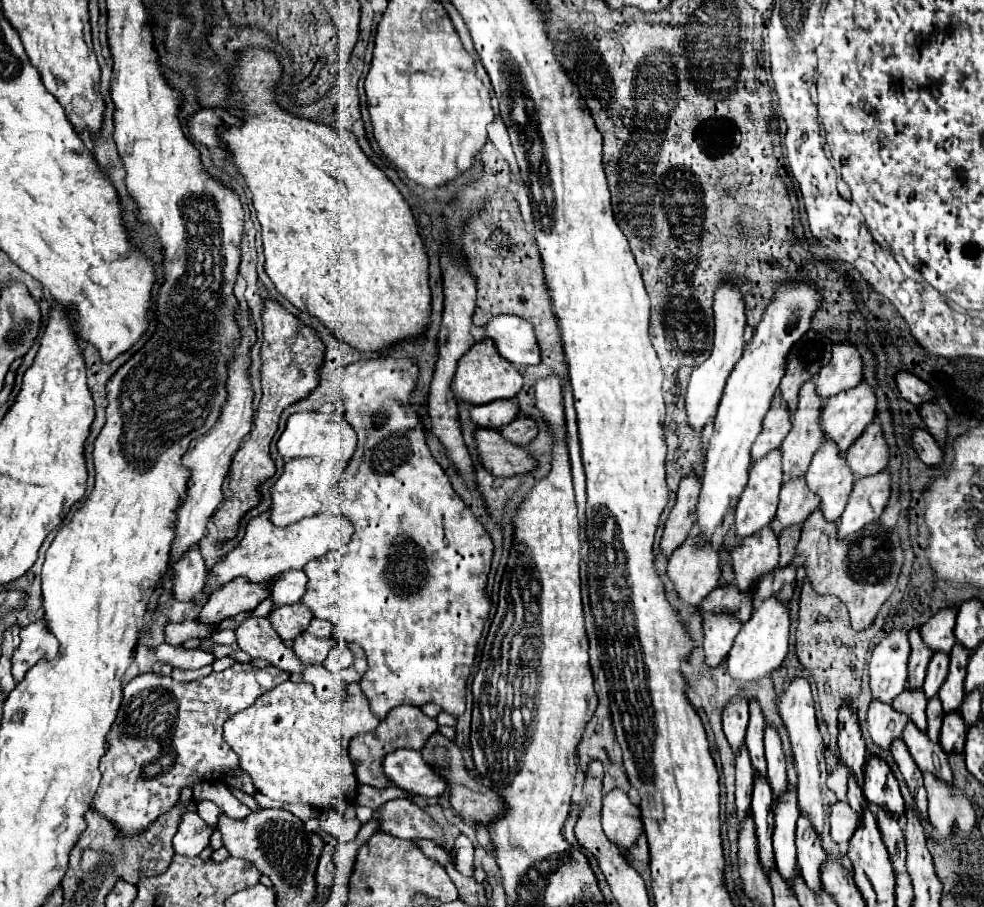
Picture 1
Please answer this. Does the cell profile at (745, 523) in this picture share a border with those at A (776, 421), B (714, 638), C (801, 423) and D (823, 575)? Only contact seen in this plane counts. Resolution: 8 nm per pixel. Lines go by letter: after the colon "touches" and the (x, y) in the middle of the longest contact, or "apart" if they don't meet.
A: touches (765, 455)
B: apart
C: touches (781, 465)
D: apart

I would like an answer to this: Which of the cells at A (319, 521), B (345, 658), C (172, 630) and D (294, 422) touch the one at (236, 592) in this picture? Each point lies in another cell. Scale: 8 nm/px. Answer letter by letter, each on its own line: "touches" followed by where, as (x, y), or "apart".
A: touches (236, 578)
B: apart
C: touches (205, 624)
D: apart

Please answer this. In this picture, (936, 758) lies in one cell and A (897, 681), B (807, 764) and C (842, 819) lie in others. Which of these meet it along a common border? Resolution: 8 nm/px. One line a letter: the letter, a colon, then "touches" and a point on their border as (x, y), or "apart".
A: apart
B: apart
C: apart

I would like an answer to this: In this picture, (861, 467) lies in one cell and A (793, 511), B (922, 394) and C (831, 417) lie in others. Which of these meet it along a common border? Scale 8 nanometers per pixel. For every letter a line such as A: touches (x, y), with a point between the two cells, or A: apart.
A: apart
B: apart
C: touches (858, 436)

